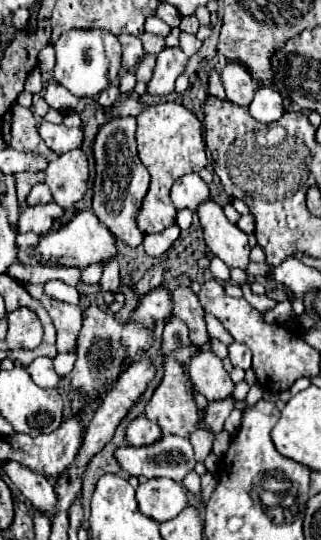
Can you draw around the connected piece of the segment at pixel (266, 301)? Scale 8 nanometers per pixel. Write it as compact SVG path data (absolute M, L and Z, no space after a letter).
M248 276L247 284L241 285L244 298L260 312L268 311L273 308L277 301L269 298L267 295L255 295L252 293L250 284L255 281L255 277Z

